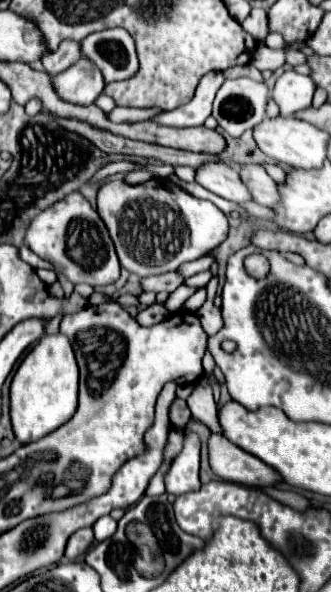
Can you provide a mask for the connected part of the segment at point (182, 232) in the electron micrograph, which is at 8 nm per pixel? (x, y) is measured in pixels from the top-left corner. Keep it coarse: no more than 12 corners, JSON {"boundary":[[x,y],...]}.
{"boundary":[[168,179],[104,183],[98,213],[120,265],[176,271],[229,231]]}

